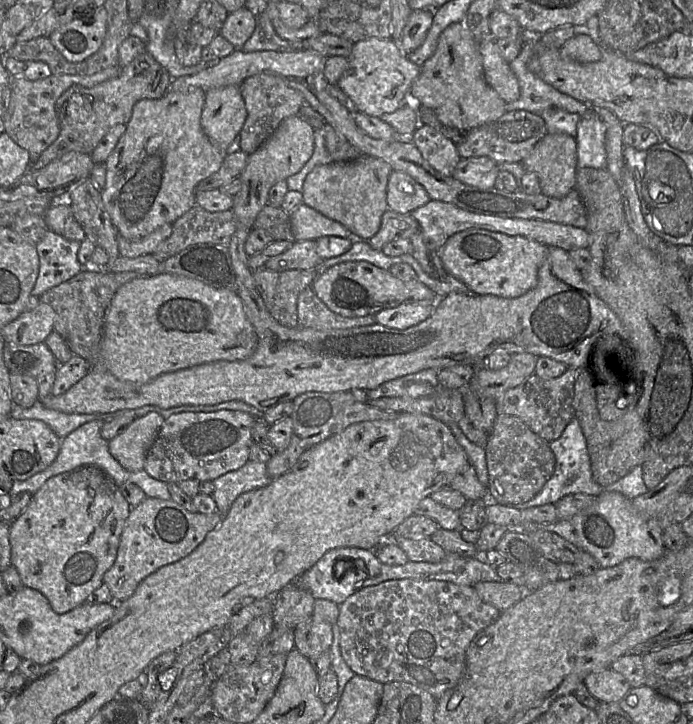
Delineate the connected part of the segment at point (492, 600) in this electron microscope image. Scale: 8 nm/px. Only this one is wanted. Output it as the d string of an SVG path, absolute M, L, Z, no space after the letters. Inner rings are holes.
M478 582L473 587L484 602L500 612L512 607L525 595L524 589L507 582Z

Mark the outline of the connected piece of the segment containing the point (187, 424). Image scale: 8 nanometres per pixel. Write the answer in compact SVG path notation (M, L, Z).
M232 410L173 414L164 420L148 450L144 470L152 478L166 484L179 484L190 479L213 482L249 461L253 443L251 430L257 417L260 415Z

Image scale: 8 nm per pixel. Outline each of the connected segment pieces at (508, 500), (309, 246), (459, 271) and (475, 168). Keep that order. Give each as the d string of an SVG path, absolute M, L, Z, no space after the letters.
M498 415L484 447L489 477L486 498L490 498L490 503L517 505L533 499L555 470L556 459L550 443L535 434L518 417Z
M317 240L295 241L286 252L269 259L265 268L276 272L320 268L321 258L317 253Z
M468 229L451 236L439 256L446 272L463 282L477 295L515 298L534 289L538 284L538 271L547 257L549 247L522 236L508 236L485 229Z
M474 157L461 159L453 172L453 177L479 189L490 189L495 186L499 171L499 165L490 158Z

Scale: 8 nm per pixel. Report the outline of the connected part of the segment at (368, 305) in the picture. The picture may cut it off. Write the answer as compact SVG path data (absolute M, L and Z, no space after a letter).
M365 261L344 262L322 270L311 288L331 311L344 317L375 315L384 309L415 302L436 305L439 299L433 290L418 279L402 281L393 276L390 270Z

